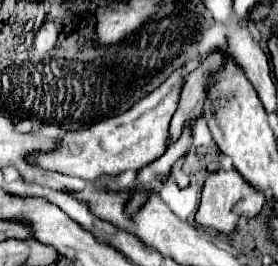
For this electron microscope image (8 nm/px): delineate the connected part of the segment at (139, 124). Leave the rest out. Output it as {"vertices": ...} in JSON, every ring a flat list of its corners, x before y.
{"vertices":[[183,69,173,71,173,75,157,87,153,93,143,97,123,115,103,119,81,131,65,131,59,139,59,147,55,151,45,151,43,155,35,155,31,163,39,163,43,169,59,171,63,175,75,175,79,179,95,179,101,173,115,175,125,169,139,169,147,163,159,159,169,143,169,123,173,111,177,111,181,87,183,87]]}

